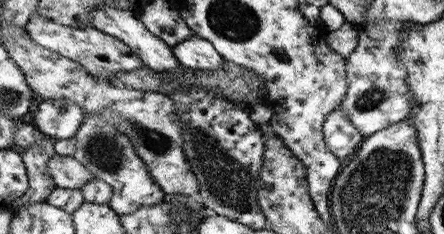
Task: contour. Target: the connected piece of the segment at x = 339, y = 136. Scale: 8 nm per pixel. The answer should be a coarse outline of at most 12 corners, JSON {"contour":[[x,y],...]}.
{"contour":[[341,105],[324,117],[327,148],[341,161],[365,136]]}

